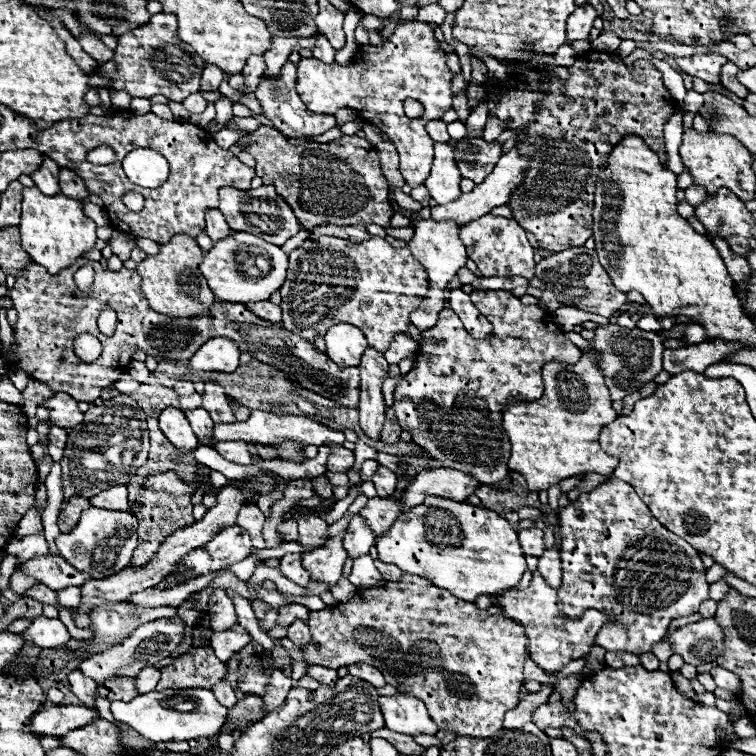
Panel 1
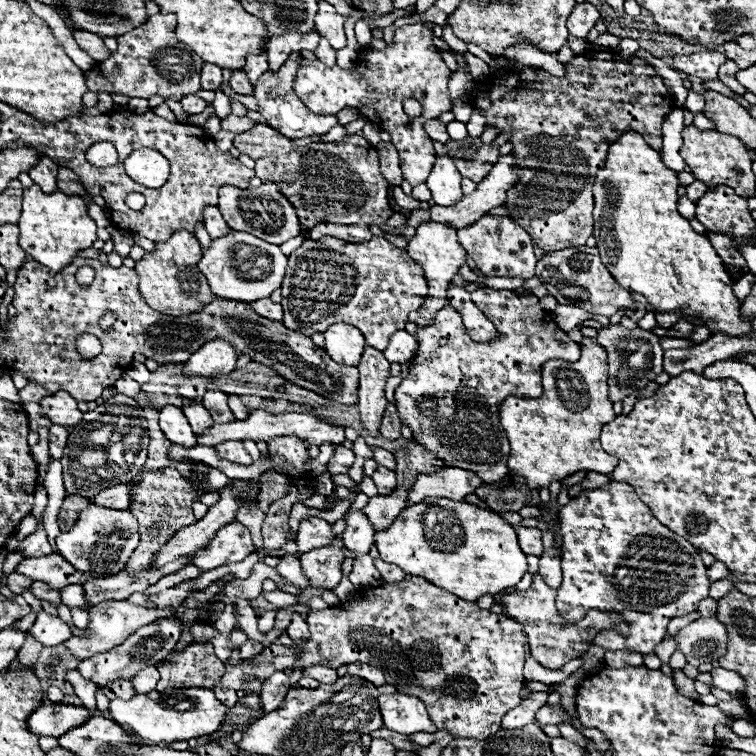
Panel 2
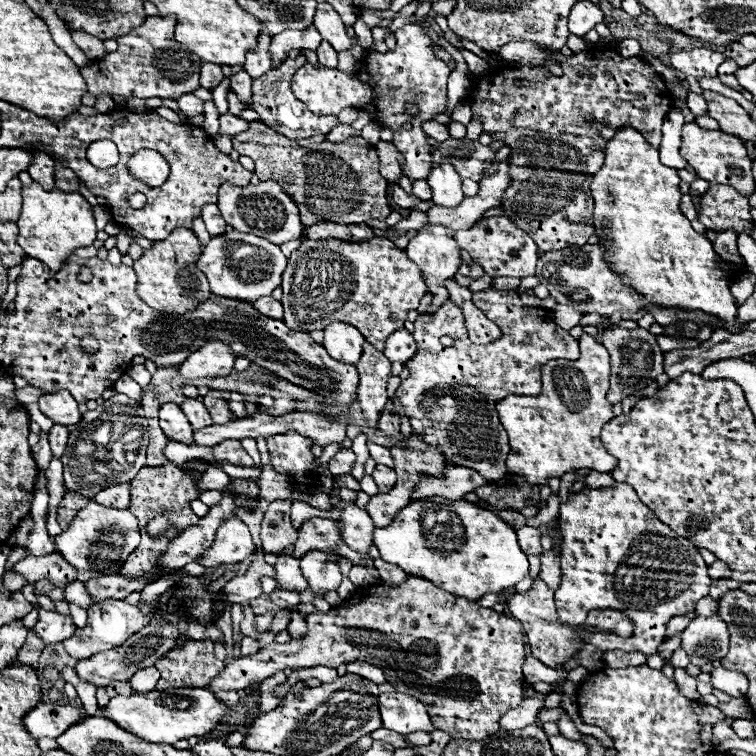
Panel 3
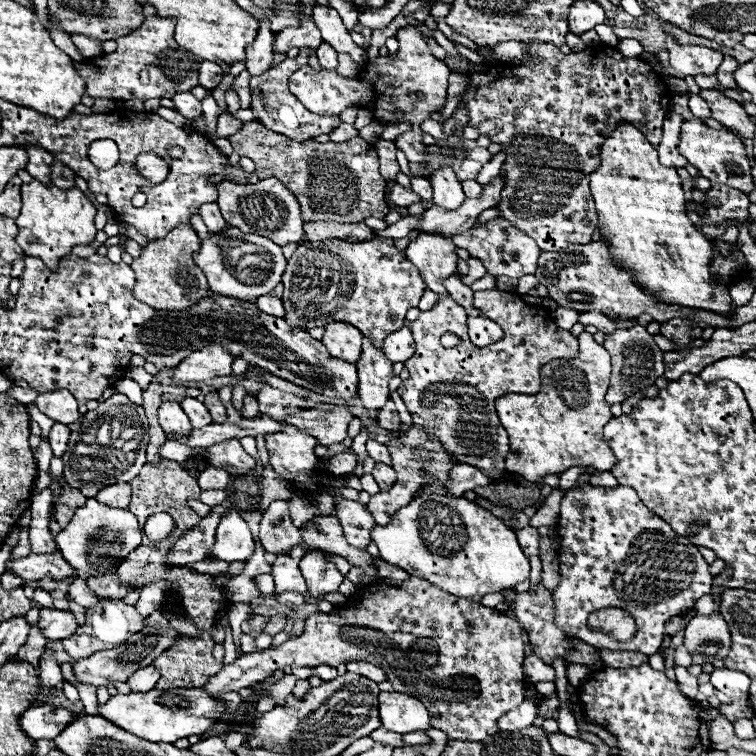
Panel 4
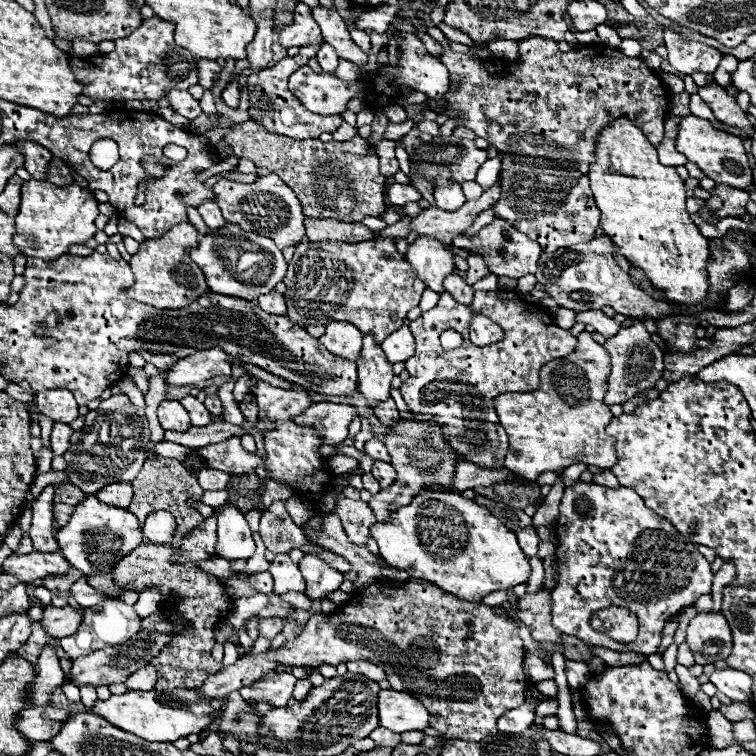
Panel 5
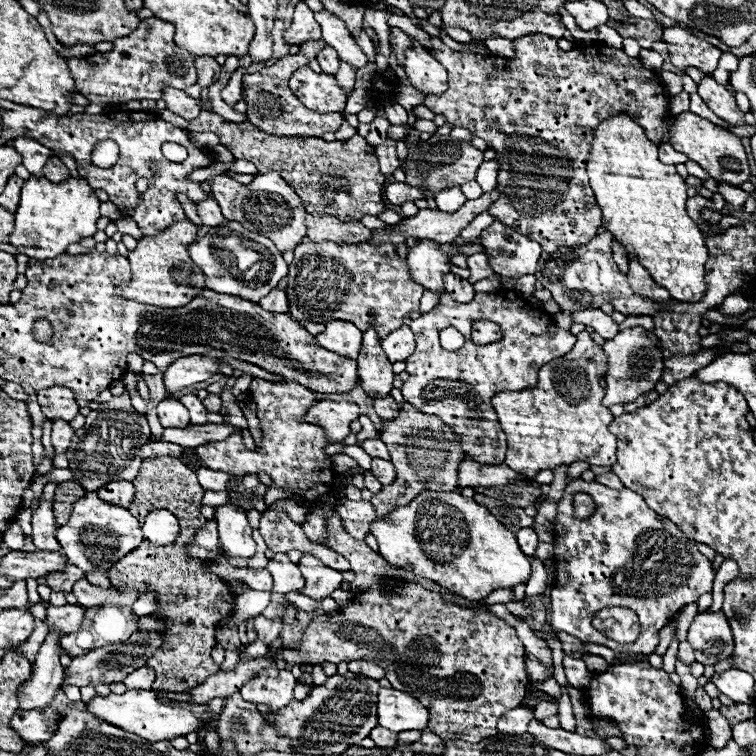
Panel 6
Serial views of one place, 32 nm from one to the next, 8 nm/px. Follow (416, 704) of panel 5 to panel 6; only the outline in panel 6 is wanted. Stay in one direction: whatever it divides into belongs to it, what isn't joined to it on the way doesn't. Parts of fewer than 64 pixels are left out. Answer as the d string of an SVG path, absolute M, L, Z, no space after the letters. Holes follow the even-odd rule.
M380 688L378 692L378 724L392 732L424 730L428 726L428 710L410 694Z

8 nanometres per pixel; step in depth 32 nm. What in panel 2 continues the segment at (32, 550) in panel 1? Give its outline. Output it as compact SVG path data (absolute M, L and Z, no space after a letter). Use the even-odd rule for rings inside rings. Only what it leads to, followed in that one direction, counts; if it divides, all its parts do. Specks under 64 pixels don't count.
M40 524L40 528L34 534L26 536L22 542L16 542L14 550L20 552L22 558L26 558L26 556L46 556L48 552L52 552L52 548L50 548L50 544L46 540L42 524Z

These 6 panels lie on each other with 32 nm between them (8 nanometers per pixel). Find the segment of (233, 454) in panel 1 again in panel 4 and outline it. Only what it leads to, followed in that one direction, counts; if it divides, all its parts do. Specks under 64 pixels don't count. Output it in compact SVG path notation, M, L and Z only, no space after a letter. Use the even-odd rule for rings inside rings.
M224 440L220 444L214 444L208 448L208 462L216 468L242 468L252 470L256 468L256 460L242 448L238 440Z

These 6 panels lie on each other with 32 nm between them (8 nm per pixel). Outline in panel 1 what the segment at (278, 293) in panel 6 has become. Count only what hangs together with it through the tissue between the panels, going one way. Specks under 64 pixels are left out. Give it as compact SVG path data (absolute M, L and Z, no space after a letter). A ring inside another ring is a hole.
M256 302L246 306L250 312L256 312L256 316L264 318L264 320L272 320L272 322L280 322L282 320L282 310L278 306L274 306L272 302Z

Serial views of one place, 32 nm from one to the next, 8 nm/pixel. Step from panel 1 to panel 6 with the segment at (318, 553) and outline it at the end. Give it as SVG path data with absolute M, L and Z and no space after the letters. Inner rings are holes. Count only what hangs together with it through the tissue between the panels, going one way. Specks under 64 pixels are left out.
M302 556L302 560L298 562L298 568L306 580L306 586L302 592L304 596L310 596L314 600L322 600L330 596L334 590L340 588L344 580L340 572L336 572L334 568L328 568L320 560L316 560L316 556Z

